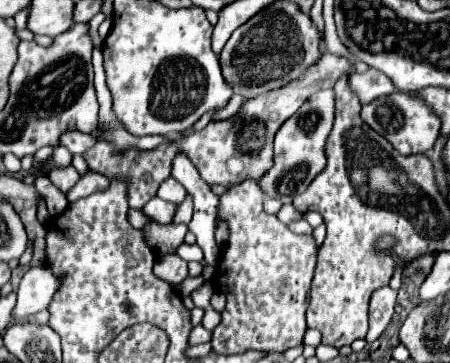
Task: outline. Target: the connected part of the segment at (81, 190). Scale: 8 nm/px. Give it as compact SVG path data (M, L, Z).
M88 169L88 171L80 177L80 181L66 193L66 197L68 197L70 203L74 203L74 201L78 201L78 199L82 199L82 197L92 195L92 193L98 191L98 189L106 189L108 183L110 183L108 177L104 177L102 173L92 171L92 169Z

